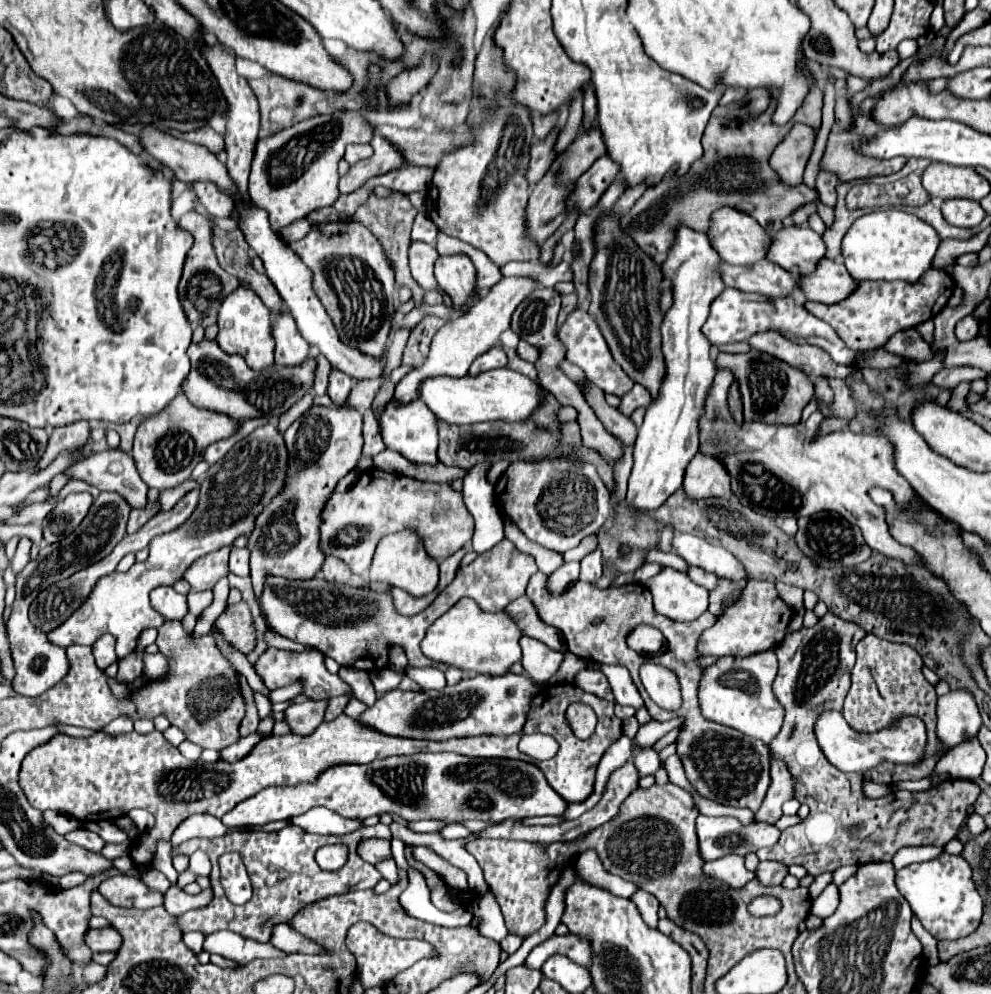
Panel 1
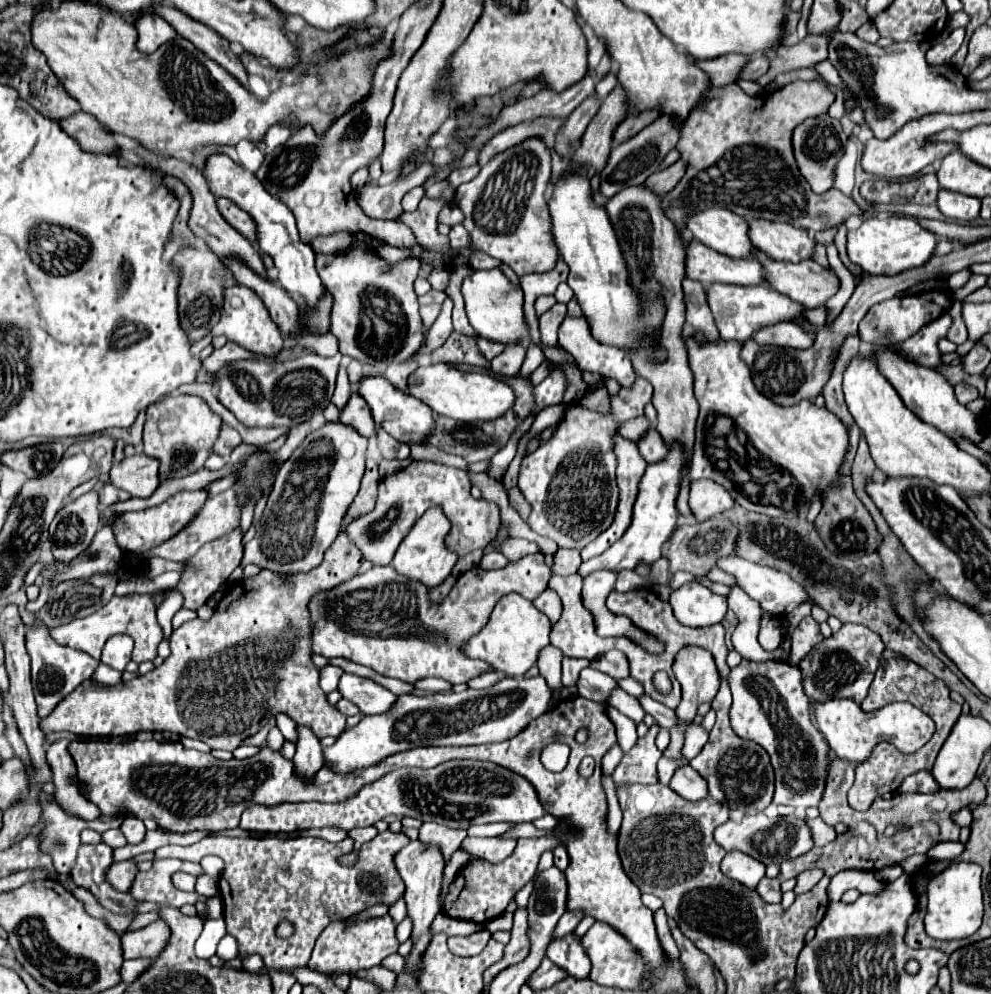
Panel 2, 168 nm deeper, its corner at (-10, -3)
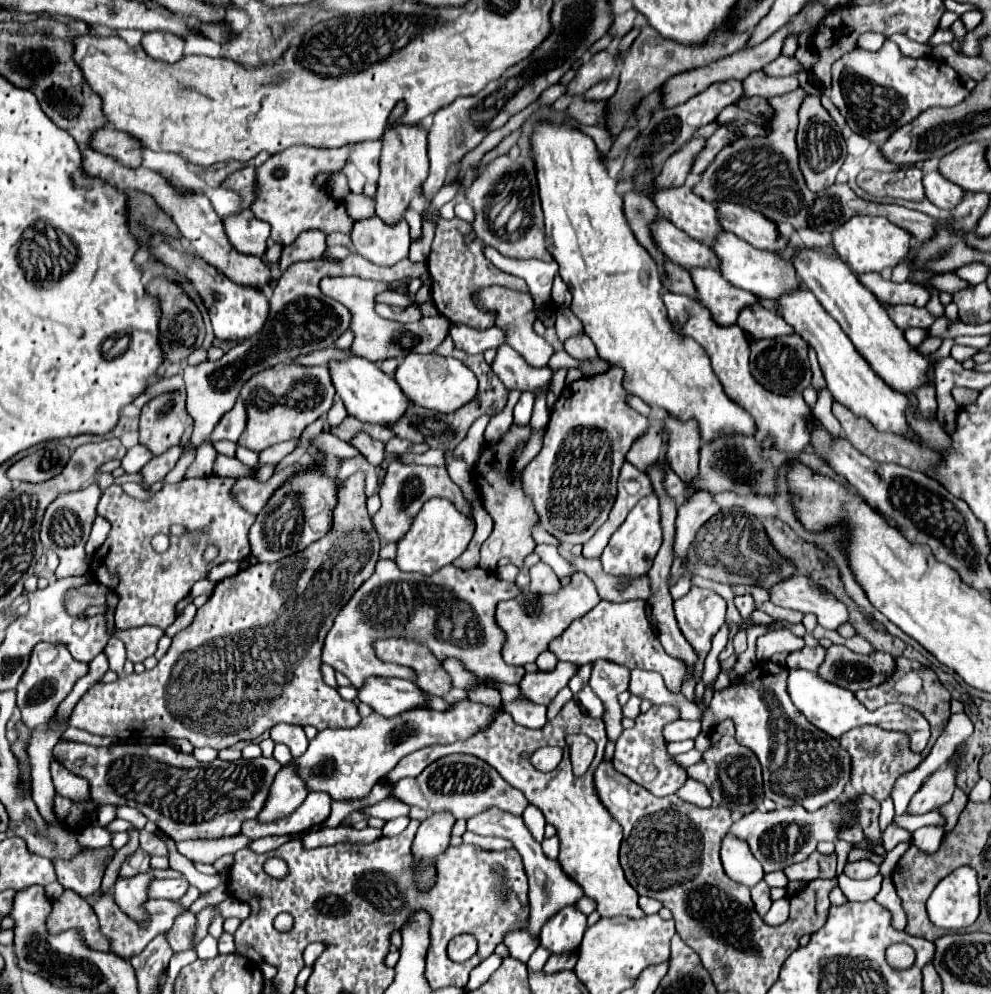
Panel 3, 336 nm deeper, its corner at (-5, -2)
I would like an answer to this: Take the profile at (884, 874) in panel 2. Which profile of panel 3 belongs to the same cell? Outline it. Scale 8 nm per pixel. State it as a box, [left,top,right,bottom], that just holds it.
[838,872,882,902]

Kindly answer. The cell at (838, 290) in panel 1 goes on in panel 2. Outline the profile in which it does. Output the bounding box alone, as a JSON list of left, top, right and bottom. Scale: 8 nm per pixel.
[751,249,839,309]

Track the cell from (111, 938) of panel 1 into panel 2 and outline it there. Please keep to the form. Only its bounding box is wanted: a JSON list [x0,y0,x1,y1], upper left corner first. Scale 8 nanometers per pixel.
[121,919,171,959]

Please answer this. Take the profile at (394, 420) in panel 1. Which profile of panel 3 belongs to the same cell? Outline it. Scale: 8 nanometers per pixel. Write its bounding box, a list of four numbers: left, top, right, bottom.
[328,356,410,426]

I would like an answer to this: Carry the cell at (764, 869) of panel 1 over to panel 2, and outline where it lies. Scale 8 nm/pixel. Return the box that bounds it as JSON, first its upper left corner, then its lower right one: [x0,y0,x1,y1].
[757,877,781,903]

